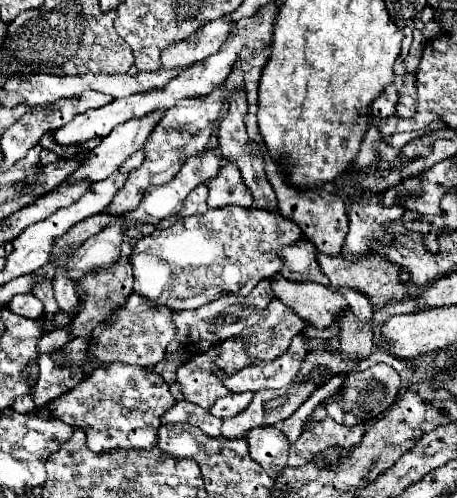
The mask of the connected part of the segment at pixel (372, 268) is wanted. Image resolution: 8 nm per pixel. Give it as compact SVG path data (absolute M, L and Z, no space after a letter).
M317 254L317 260L321 266L321 272L331 280L331 288L335 288L335 290L351 288L351 290L363 294L371 302L373 308L385 308L385 306L389 306L389 302L401 302L401 300L411 298L407 284L401 280L403 270L399 268L399 264L393 264L385 258L381 258L379 254L369 254L363 260L359 260L357 264L345 262L343 256L331 258L331 256Z

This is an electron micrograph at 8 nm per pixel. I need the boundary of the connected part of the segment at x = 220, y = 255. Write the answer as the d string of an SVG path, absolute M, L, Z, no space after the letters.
M223 206L217 210L207 210L205 214L193 214L187 218L179 218L173 226L165 230L155 230L137 242L131 252L131 266L135 276L133 292L151 300L153 304L165 306L169 310L193 310L203 304L209 304L221 296L221 292L229 292L235 296L249 296L249 292L259 284L261 278L271 278L279 272L283 260L279 256L281 246L291 246L303 240L301 228L279 216L277 212L257 210L257 208L241 208L241 206Z

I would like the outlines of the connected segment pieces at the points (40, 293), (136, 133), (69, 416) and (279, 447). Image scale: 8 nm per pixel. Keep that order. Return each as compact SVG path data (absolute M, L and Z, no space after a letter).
M43 282L43 284L39 284L35 290L33 290L33 294L43 302L43 306L45 306L45 320L51 320L51 316L55 316L55 310L59 310L57 308L57 304L55 304L55 298L53 298L53 284L51 282Z
M157 110L149 116L133 118L127 124L119 124L119 128L115 128L109 136L101 140L99 146L91 150L87 162L73 176L69 176L69 182L81 178L91 178L93 182L97 182L111 176L111 172L115 172L115 168L119 168L119 164L123 164L125 158L143 148L147 136L161 120L161 116L163 112Z
M115 362L93 370L89 378L53 400L49 410L69 426L83 428L87 432L87 446L93 452L107 452L111 448L151 450L157 444L159 416L173 404L175 398L159 374Z
M267 426L267 428L255 428L253 432L247 434L245 440L249 442L251 458L259 466L263 466L263 470L275 480L279 472L287 466L287 456L291 448L289 438L281 430Z

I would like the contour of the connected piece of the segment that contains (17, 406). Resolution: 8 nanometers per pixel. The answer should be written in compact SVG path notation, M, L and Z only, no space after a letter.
M23 395L16 398L11 407L15 412L21 414L32 413L35 409L35 403L31 395Z

